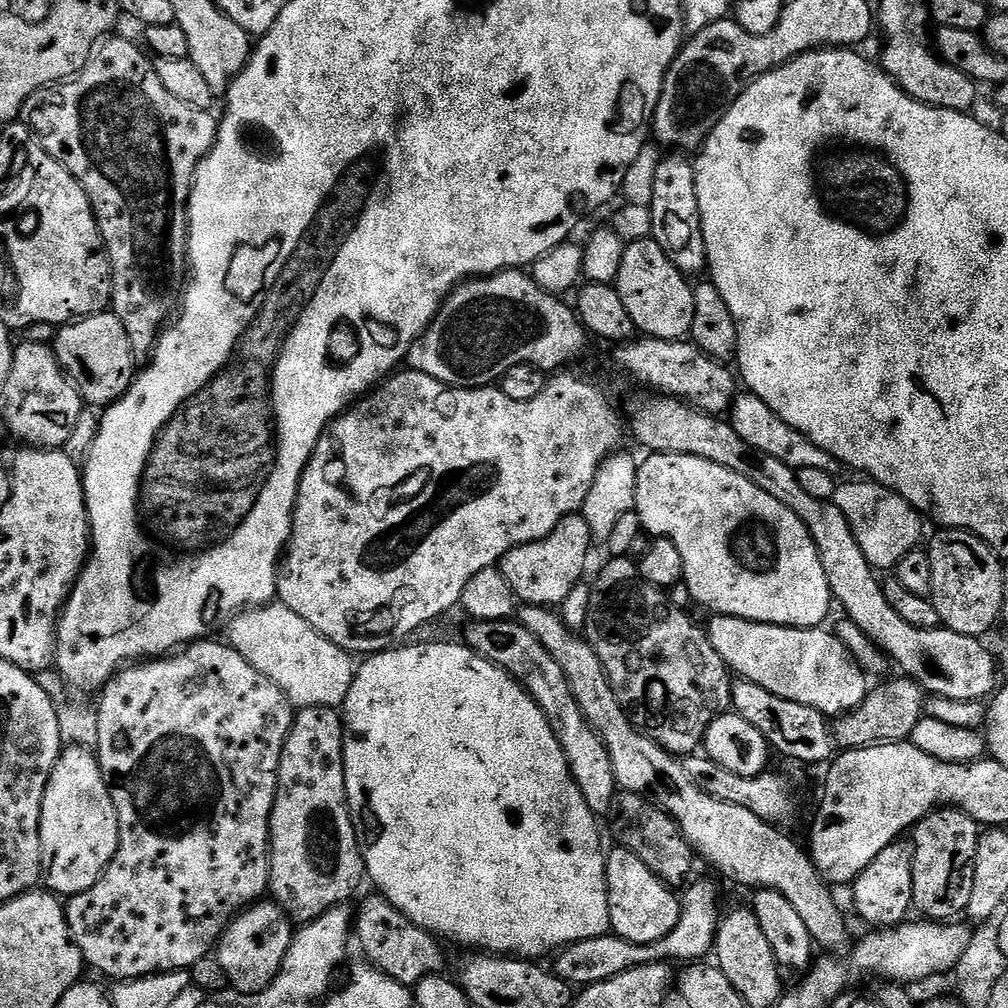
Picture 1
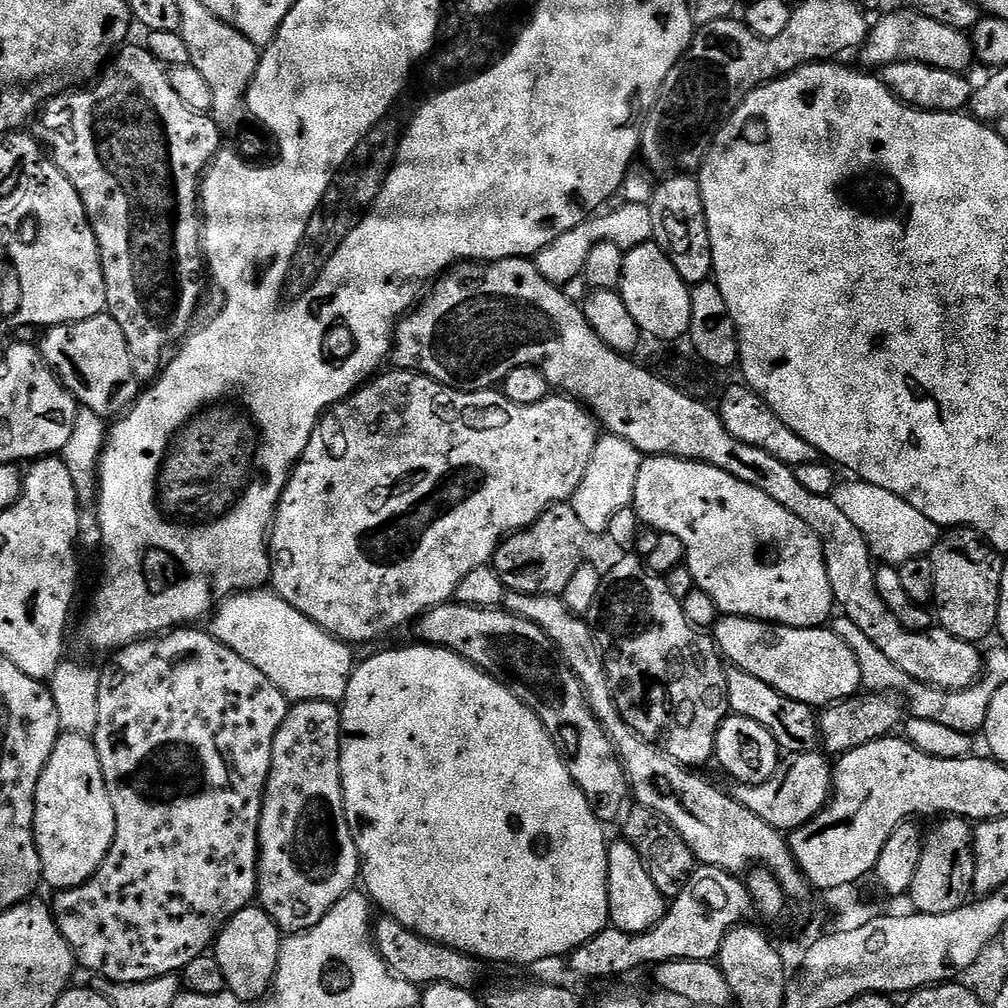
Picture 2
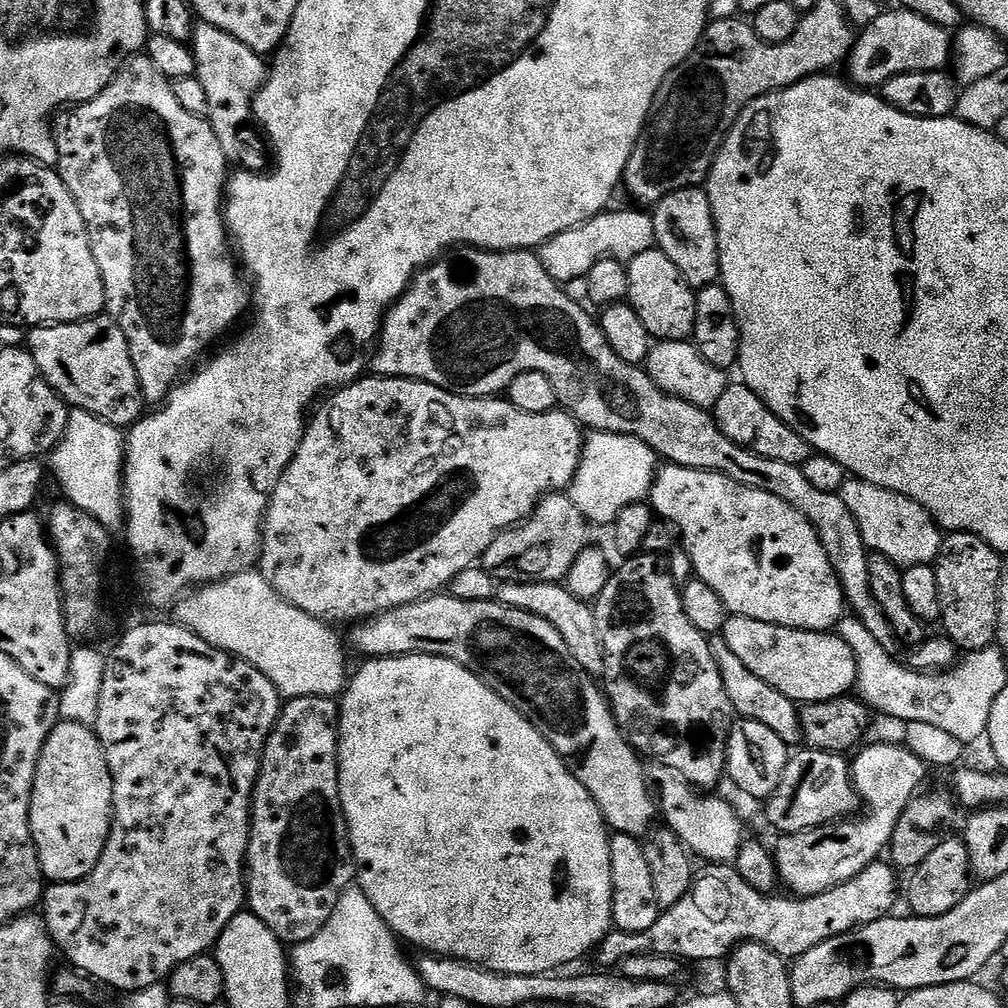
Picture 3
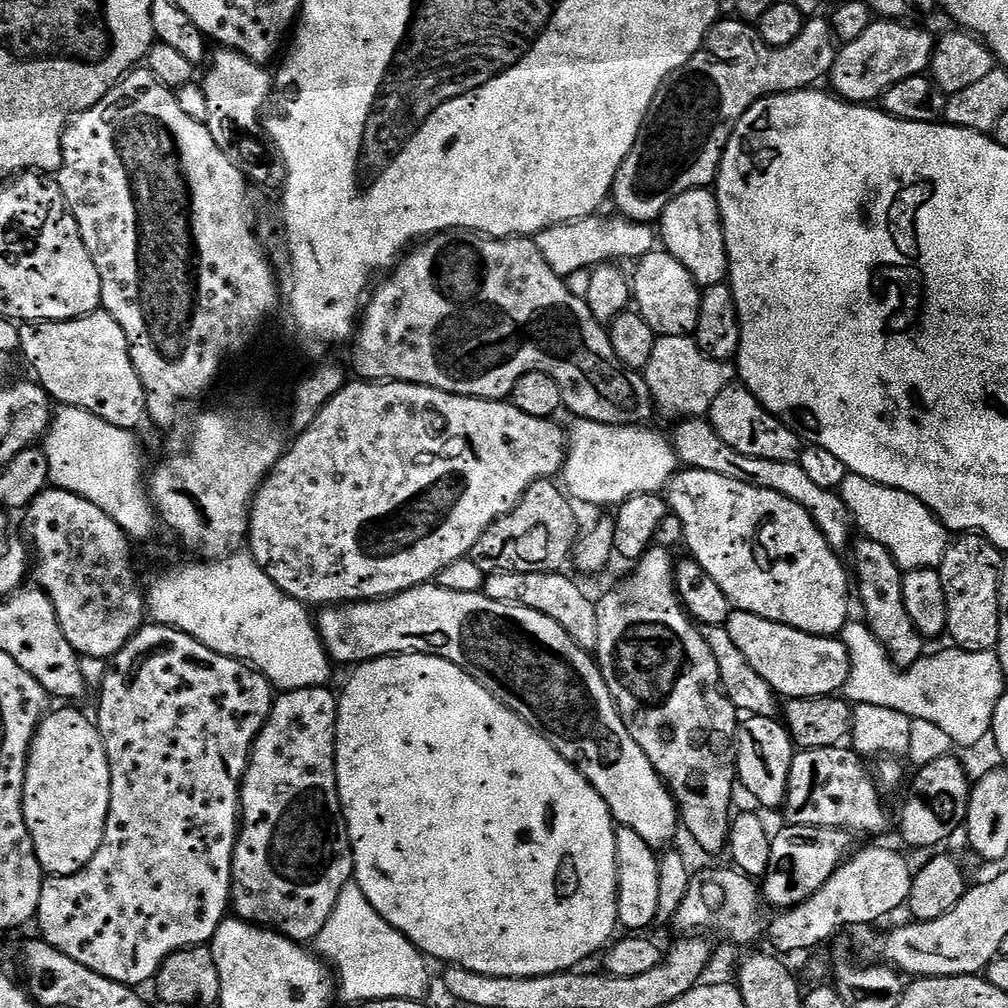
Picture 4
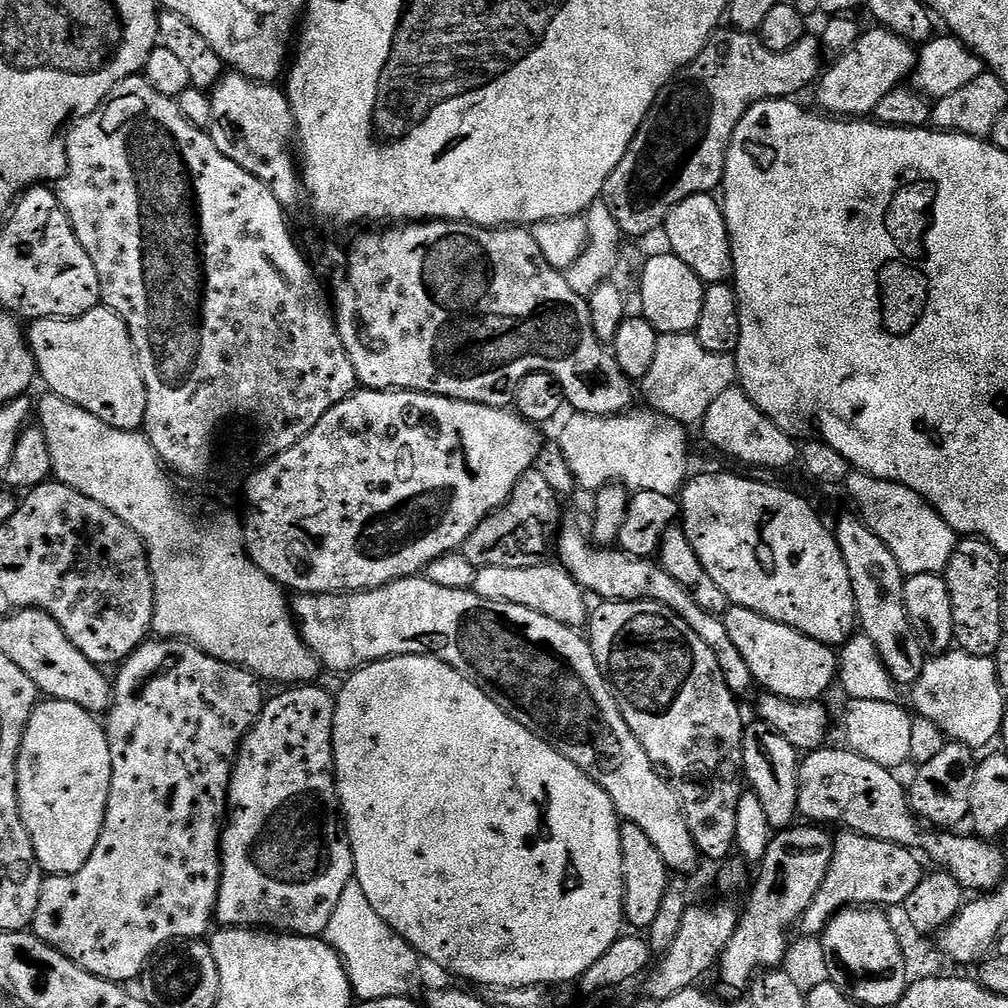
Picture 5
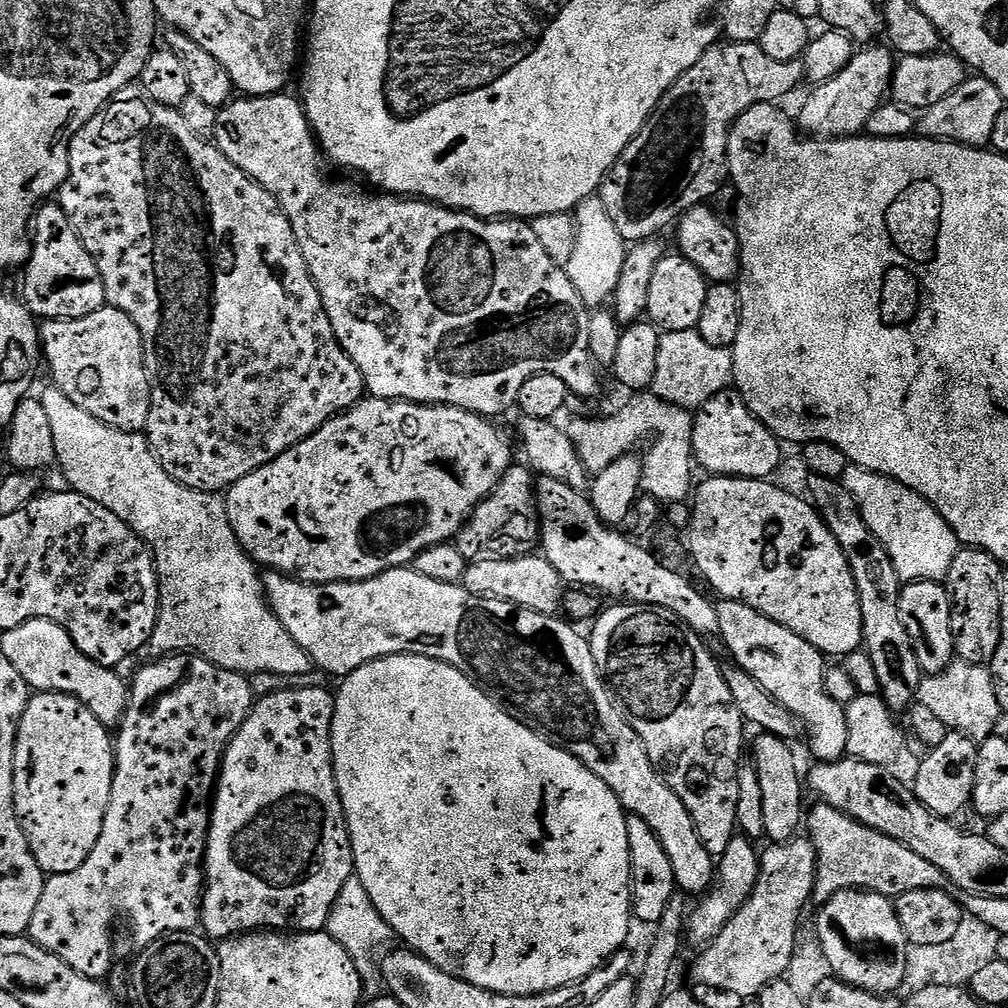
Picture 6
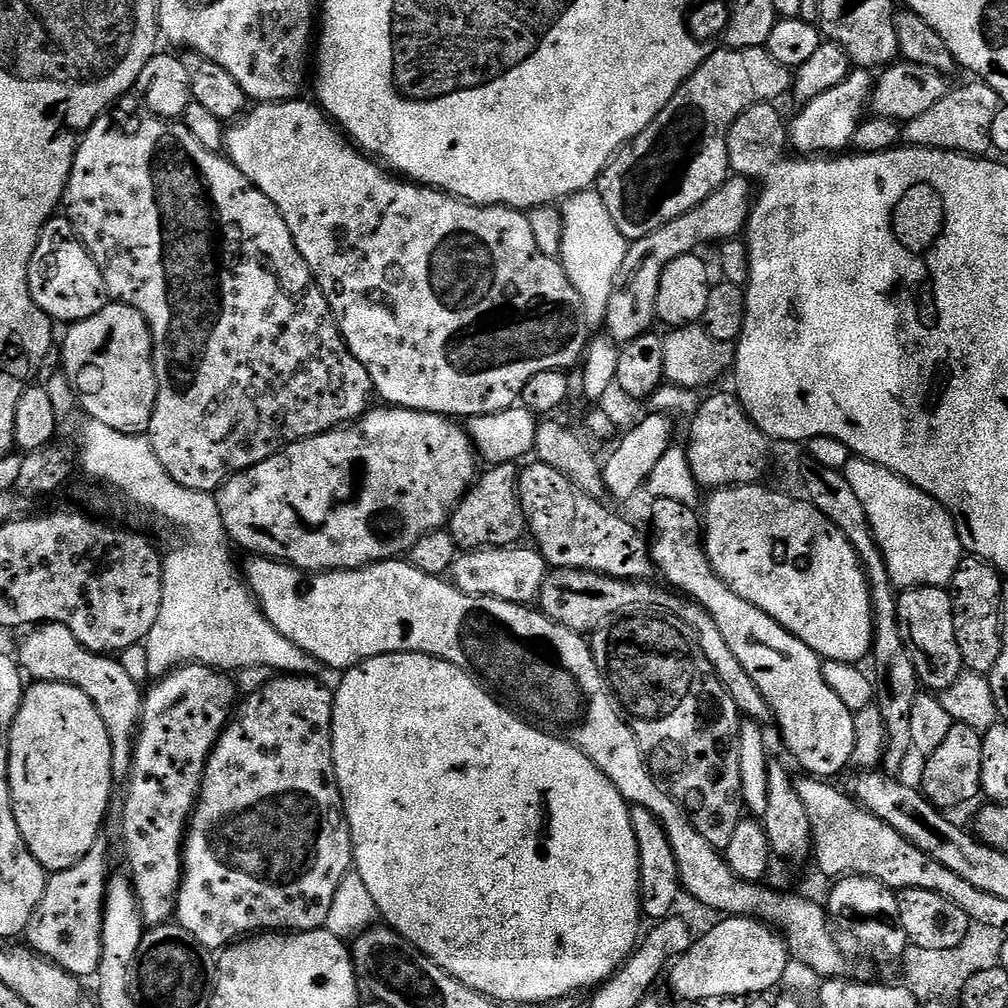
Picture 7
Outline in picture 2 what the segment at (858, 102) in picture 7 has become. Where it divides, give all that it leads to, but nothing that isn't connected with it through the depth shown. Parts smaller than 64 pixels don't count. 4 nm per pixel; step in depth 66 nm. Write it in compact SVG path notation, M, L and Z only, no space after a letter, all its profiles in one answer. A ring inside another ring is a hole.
M903 11L892 12L871 25L868 41L858 52L865 69L882 70L888 64L897 64L899 60L914 60L918 64L944 68L947 72L967 73L967 68L974 64L974 45L969 33L942 26L942 22L934 22L934 18L926 18L919 12Z

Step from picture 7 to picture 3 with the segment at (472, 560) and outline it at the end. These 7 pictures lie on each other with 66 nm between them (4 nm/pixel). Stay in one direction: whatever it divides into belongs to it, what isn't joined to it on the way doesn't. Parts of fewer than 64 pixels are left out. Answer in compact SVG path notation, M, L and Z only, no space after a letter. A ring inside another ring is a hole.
M510 580L497 587L495 599L511 608L526 610L530 614L538 614L538 618L546 618L546 622L550 622L550 626L554 626L554 630L562 634L562 642L568 647L568 652L574 654L578 666L582 666L584 672L589 672L594 678L603 673L604 651L598 634L596 613L585 601L574 598L574 594L570 594L563 583Z

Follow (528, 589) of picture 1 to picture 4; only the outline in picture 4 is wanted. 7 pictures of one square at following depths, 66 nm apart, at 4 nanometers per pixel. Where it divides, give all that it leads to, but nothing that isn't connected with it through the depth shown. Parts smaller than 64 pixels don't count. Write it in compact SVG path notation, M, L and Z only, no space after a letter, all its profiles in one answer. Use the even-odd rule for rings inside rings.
M551 479L536 480L526 490L526 494L520 499L515 510L495 520L486 530L486 534L482 534L482 538L474 542L470 559L474 562L474 566L478 566L478 570L486 574L494 572L542 574L543 572L559 572L565 567L564 563L569 563L582 528L580 529L580 524L576 521L576 512L572 509L573 501L569 499L565 489L559 483L556 483L557 485L552 483L556 482Z

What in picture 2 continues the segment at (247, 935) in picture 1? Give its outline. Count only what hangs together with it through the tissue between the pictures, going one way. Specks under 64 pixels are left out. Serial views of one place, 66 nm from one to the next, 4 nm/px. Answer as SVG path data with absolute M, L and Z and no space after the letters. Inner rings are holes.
M259 906L243 908L231 916L214 941L214 955L218 966L222 966L227 991L245 1002L261 999L271 989L272 979L276 977L281 939L280 927Z

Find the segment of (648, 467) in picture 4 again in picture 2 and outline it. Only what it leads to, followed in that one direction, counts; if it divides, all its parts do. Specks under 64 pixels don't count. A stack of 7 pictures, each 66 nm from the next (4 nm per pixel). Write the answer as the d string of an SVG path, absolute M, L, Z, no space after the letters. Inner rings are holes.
M604 434L596 443L590 466L586 466L586 474L570 501L574 514L593 537L603 537L614 514L632 504L641 459L642 453L634 445L617 436Z

